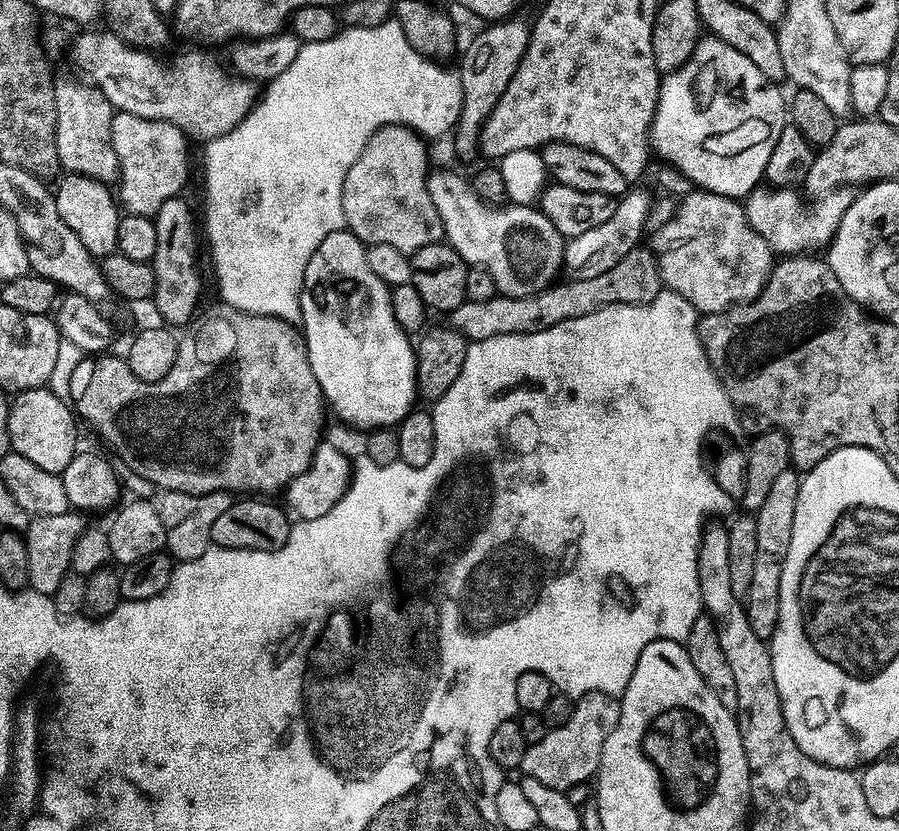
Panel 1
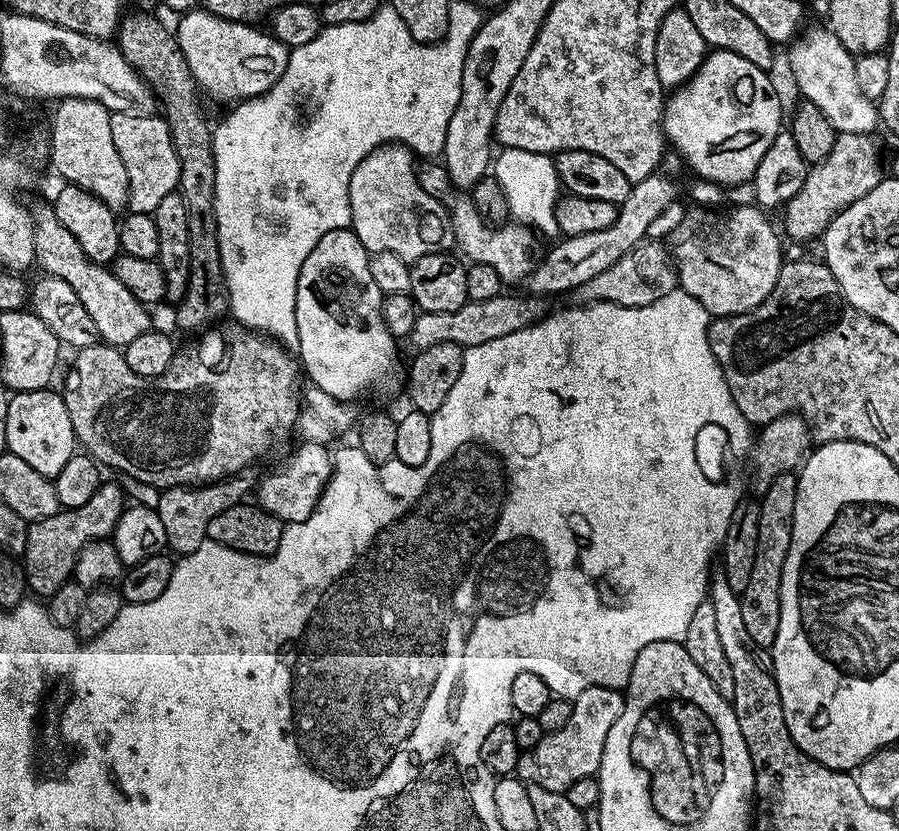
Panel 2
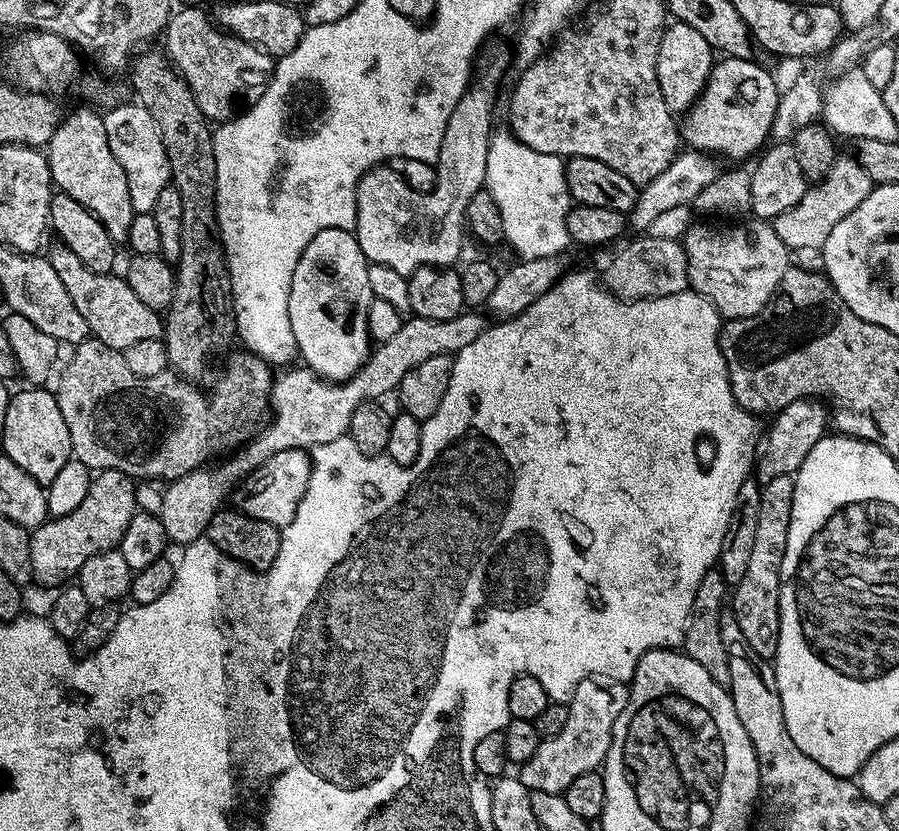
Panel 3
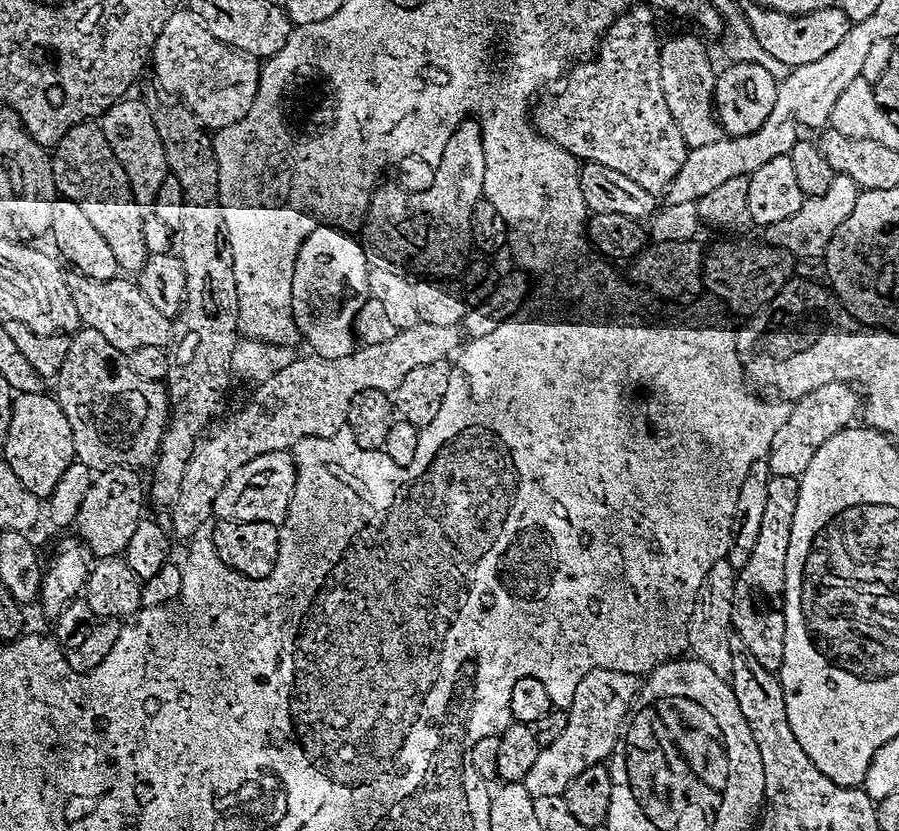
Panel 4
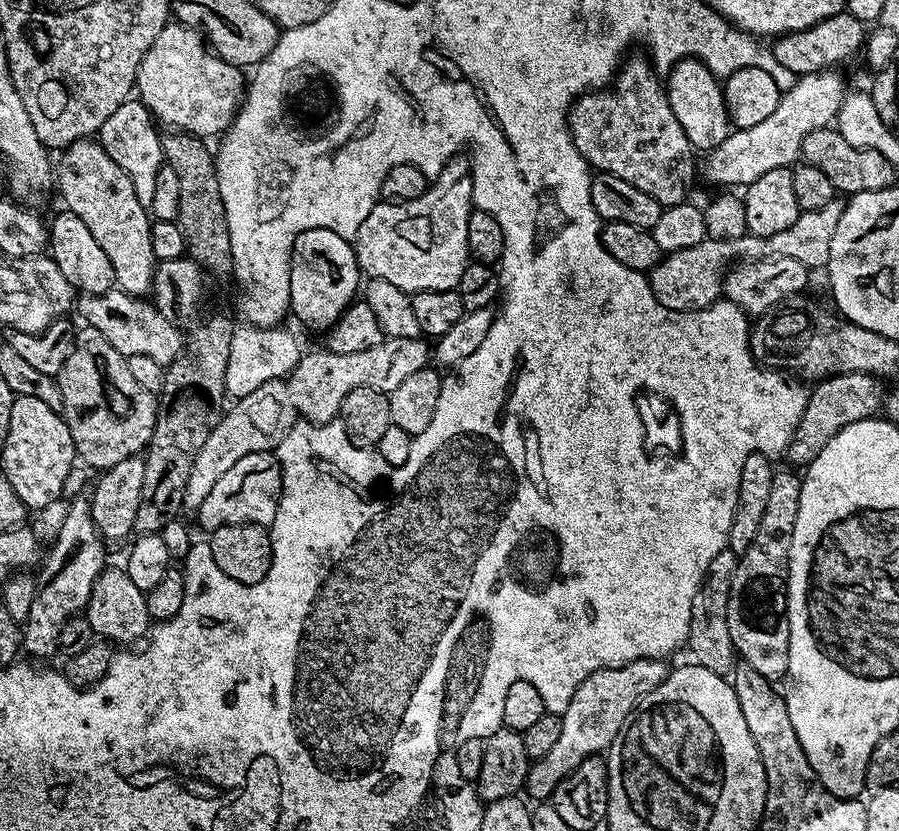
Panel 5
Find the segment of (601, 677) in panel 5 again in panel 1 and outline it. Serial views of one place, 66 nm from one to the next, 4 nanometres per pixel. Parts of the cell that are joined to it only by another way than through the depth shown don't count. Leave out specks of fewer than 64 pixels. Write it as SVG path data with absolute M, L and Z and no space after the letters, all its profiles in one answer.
M587 692L575 701L570 718L565 724L545 731L542 742L529 744L519 771L551 788L567 790L591 781L600 768L602 748L620 717L620 705L601 692Z

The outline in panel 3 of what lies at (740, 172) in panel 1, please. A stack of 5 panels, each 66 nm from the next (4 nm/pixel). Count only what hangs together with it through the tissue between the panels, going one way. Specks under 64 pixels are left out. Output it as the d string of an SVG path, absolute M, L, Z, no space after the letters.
M737 56L715 61L700 97L688 109L682 120L682 140L689 149L715 154L717 157L729 156L732 160L744 160L747 156L755 157L769 143L781 89L776 88L775 78L762 65L756 63L755 59L740 60Z

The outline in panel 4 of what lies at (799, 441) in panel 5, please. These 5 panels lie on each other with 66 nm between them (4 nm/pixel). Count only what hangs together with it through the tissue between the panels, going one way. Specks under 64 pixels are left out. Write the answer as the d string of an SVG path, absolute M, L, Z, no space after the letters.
M826 382L826 386L818 386L818 390L810 390L810 394L802 394L788 409L786 422L774 434L768 446L766 459L768 471L772 476L794 476L799 478L810 466L810 458L822 446L822 442L830 442L834 434L853 423L852 420L861 413L862 397L851 384L842 382Z

